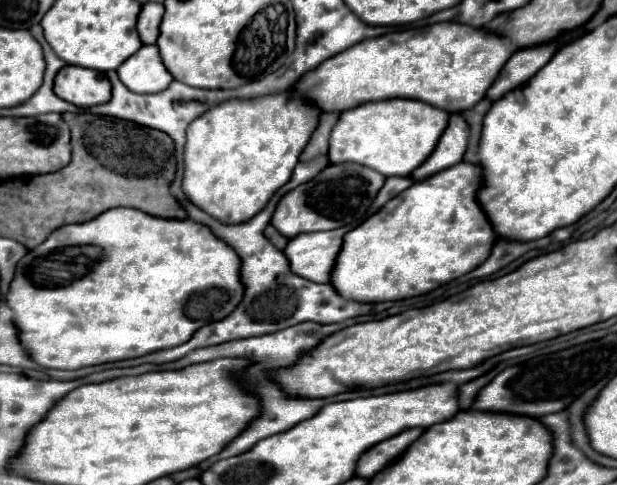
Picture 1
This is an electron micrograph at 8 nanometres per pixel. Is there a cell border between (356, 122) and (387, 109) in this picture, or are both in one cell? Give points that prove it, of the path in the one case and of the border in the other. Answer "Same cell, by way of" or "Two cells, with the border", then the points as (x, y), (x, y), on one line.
Same cell, by way of (358, 117)

